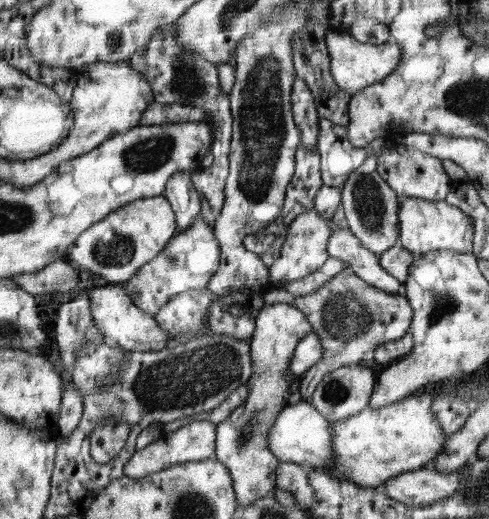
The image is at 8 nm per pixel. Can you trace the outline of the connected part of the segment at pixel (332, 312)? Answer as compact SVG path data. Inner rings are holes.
M349 265L340 266L336 274L315 292L307 296L294 296L282 287L267 287L259 292L264 305L285 303L297 306L308 317L315 334L323 345L323 356L301 377L296 398L311 400L317 385L329 372L343 366L356 365L361 359L387 341L397 341L411 333L415 319L411 302L403 293L385 293L357 277Z

